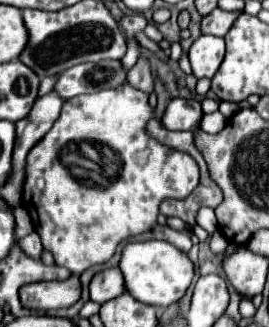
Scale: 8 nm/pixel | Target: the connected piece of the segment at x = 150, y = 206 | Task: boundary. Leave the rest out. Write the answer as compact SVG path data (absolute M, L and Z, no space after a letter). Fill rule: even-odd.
M128 83L120 85L118 89L78 95L70 101L64 101L54 127L28 153L22 201L32 217L36 233L44 243L44 249L48 249L54 255L56 265L70 269L74 275L80 275L92 265L106 263L114 255L116 245L122 239L150 231L156 225L158 205L162 203L162 199L184 199L198 185L200 171L196 161L188 153L174 153L170 147L146 135L146 121L152 117L152 113L154 109L148 103L148 95L140 93ZM82 141L88 141L92 145L100 143L100 147L110 149L110 169L100 171L104 173L104 179L102 175L84 177L84 169L72 171L72 165L66 163L68 159L62 157L62 149L68 143Z

